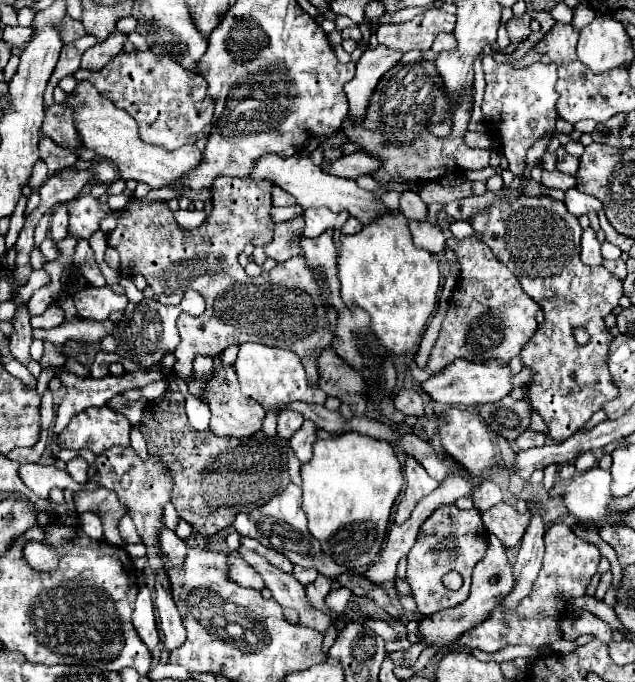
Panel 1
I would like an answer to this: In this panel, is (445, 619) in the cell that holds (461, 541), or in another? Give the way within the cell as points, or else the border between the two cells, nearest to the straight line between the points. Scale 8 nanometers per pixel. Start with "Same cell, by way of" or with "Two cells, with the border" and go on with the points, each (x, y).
Two cells, with the border (426, 616), (465, 602), (470, 595), (472, 572), (476, 566)

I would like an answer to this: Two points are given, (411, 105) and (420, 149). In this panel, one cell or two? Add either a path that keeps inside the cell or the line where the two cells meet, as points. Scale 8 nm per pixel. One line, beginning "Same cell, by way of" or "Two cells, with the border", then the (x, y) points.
Same cell, by way of (423, 127)

